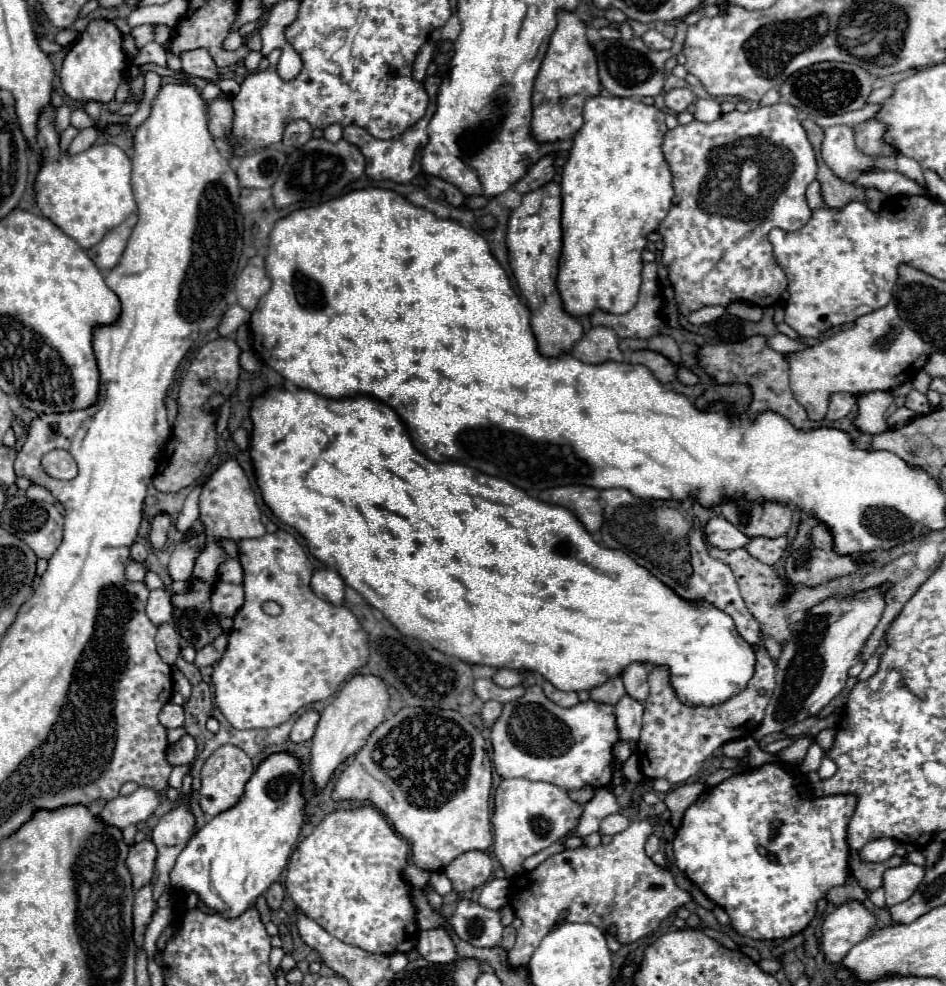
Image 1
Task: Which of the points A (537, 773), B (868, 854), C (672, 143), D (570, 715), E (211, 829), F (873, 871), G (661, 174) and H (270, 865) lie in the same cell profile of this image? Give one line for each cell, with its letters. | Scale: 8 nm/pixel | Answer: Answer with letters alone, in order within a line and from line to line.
A D
B
C
E H
F
G

